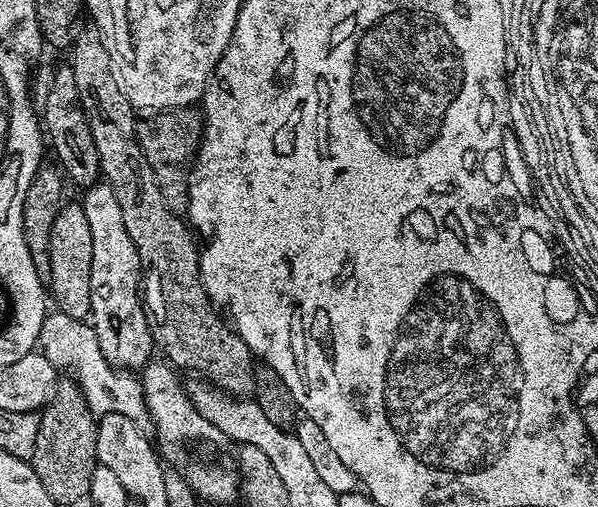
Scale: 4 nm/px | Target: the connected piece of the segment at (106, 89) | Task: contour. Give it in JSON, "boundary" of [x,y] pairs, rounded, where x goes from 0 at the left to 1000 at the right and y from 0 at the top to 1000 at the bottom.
{"boundary":[[[147,51],[140,63],[137,57],[127,69],[115,108],[119,108],[115,130],[122,138],[122,162],[129,162],[129,185],[135,193],[139,223],[149,241],[149,258],[156,262],[156,282],[162,288],[171,353],[189,375],[202,406],[209,454],[216,454],[216,469],[222,469],[222,485],[229,485],[229,501],[239,527],[236,546],[239,604],[246,609],[246,633],[258,684],[264,692],[268,686],[281,702],[274,704],[294,728],[308,726],[313,734],[328,734],[333,740],[328,744],[360,759],[383,781],[406,785],[425,775],[428,720],[423,716],[416,682],[410,682],[410,675],[393,655],[391,645],[376,635],[375,625],[361,613],[346,588],[346,574],[339,570],[333,546],[333,489],[328,467],[314,436],[304,424],[288,418],[279,406],[279,391],[273,385],[266,355],[249,327],[226,262],[227,215],[219,211],[206,181],[206,170],[199,164],[197,148],[182,114],[182,99],[166,57],[157,51]]]}

